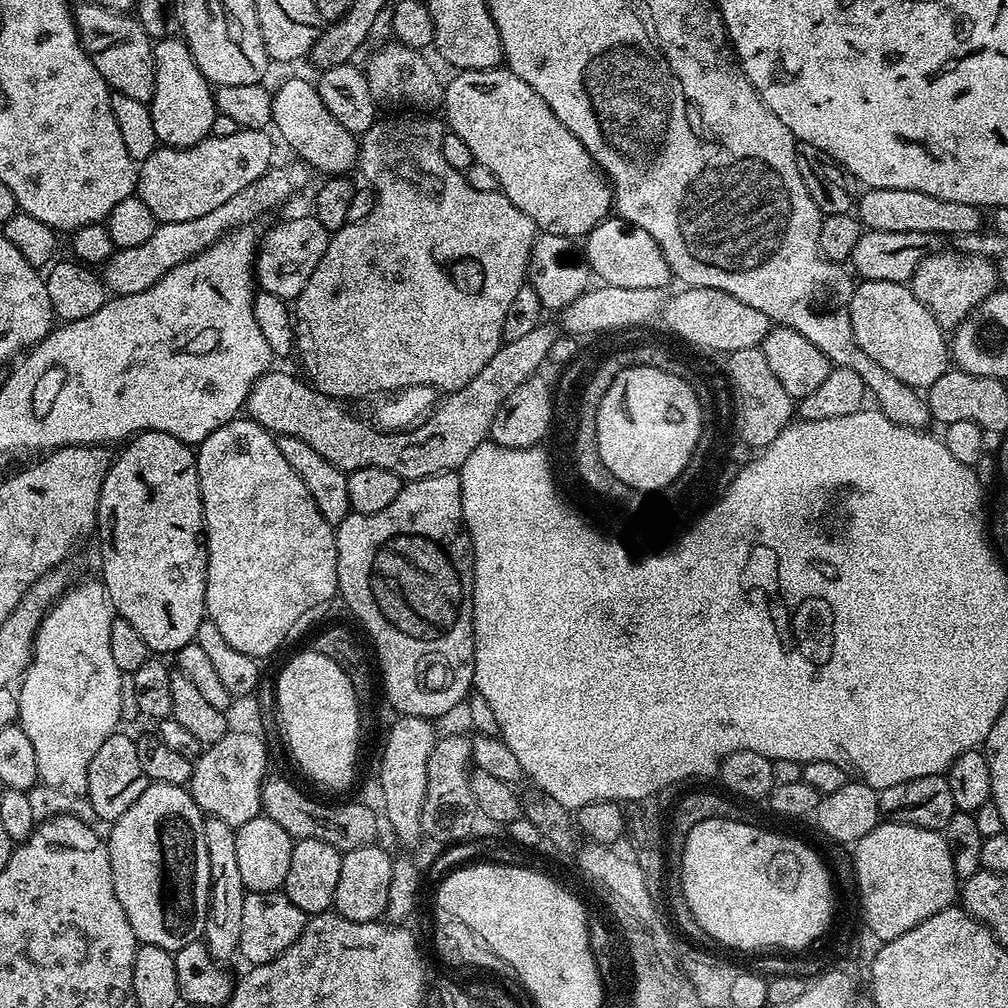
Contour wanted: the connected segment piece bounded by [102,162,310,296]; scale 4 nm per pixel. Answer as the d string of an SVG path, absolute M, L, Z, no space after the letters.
M303 163L284 164L281 168L269 167L246 190L238 190L234 198L222 202L210 214L202 214L202 218L190 218L190 222L157 223L154 234L142 242L142 246L116 248L109 260L102 265L102 279L109 293L125 296L126 294L142 294L142 290L150 290L158 278L162 278L174 266L194 258L202 250L209 248L216 240L228 235L233 228L251 225L258 216L270 208L284 204L295 192L300 192L308 184L309 169Z

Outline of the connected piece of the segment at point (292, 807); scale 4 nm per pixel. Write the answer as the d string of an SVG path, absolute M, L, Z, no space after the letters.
M269 775L264 781L260 791L260 807L263 815L269 816L286 834L290 834L293 841L305 840L306 838L318 838L322 842L330 842L330 846L341 850L357 848L373 843L376 837L376 816L364 804L319 804L316 800L311 800L300 788L295 788L284 776Z

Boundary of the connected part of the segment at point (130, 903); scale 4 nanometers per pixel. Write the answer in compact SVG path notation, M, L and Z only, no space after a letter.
M149 783L148 788L142 790L142 794L138 794L138 802L134 802L134 806L126 810L126 814L111 821L109 828L112 829L106 832L106 843L110 854L110 870L114 874L114 894L118 894L118 902L122 902L122 910L126 910L126 918L130 918L130 926L140 944L162 946L167 952L175 954L182 946L203 937L208 913L208 891L210 890L210 862L206 858L206 838L204 837L205 819L205 813L200 811L187 787L178 784Z

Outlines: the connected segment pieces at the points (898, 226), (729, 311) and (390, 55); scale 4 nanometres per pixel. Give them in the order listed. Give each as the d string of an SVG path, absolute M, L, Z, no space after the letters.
M868 188L859 193L854 212L861 225L870 232L913 232L955 238L979 232L986 224L985 213L976 205L934 198L930 194L922 194L922 190Z
M687 286L679 290L677 296L670 296L665 301L660 316L666 322L665 327L671 332L684 334L691 347L727 354L734 350L759 348L766 338L770 322L762 310L754 310L754 306L738 302L738 298L722 290Z
M388 42L375 49L364 73L370 86L371 96L379 107L390 106L392 110L430 112L443 103L443 81L423 57L421 51L399 42Z

